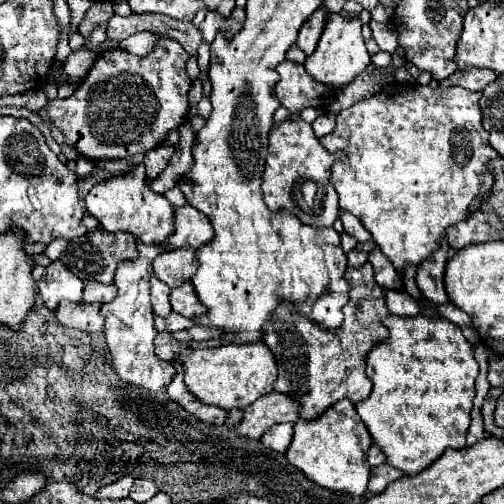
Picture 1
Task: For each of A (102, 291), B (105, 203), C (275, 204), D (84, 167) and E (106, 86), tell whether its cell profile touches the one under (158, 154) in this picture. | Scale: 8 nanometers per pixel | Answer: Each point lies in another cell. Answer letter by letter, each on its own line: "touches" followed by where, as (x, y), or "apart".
A: apart
B: touches (144, 172)
C: apart
D: apart
E: touches (153, 148)

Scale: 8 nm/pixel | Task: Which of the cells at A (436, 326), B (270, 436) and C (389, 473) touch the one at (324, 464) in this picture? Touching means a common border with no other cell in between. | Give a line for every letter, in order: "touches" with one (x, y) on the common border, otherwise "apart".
A: touches (363, 423)
B: touches (291, 439)
C: touches (367, 481)

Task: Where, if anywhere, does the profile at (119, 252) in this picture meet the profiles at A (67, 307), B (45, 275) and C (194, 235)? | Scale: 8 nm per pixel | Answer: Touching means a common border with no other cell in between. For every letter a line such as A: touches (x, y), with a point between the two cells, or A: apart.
A: apart
B: touches (71, 270)
C: apart

